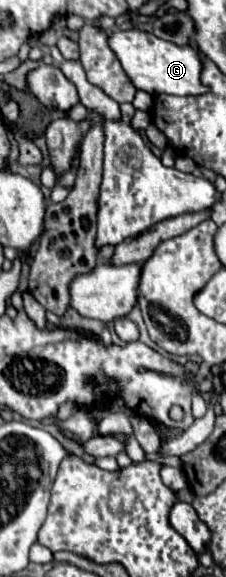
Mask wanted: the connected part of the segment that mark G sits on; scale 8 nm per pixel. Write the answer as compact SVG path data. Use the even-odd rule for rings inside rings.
M137 28L115 32L109 36L109 46L117 54L125 74L131 78L135 88L153 94L175 94L175 96L199 96L209 92L201 82L203 58L195 46L177 46L161 40L155 34L141 32Z

